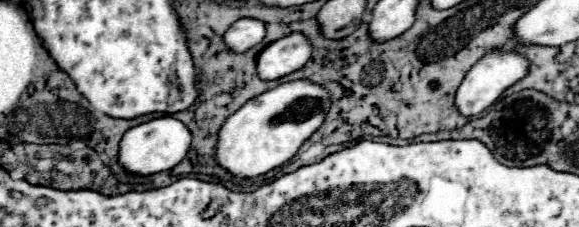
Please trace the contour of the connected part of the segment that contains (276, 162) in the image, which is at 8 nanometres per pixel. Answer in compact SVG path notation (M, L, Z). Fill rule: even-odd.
M309 79L281 83L235 111L219 131L217 161L239 177L263 175L289 161L299 147L323 125L331 109L329 91Z

